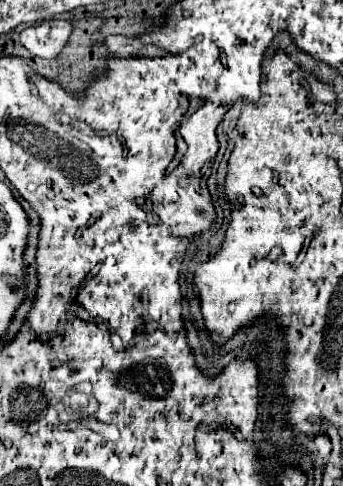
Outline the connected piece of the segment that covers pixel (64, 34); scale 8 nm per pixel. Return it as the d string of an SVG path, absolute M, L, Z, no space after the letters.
M54 18L24 28L20 32L20 44L28 52L50 60L62 52L70 34L72 34L72 24L68 20Z

